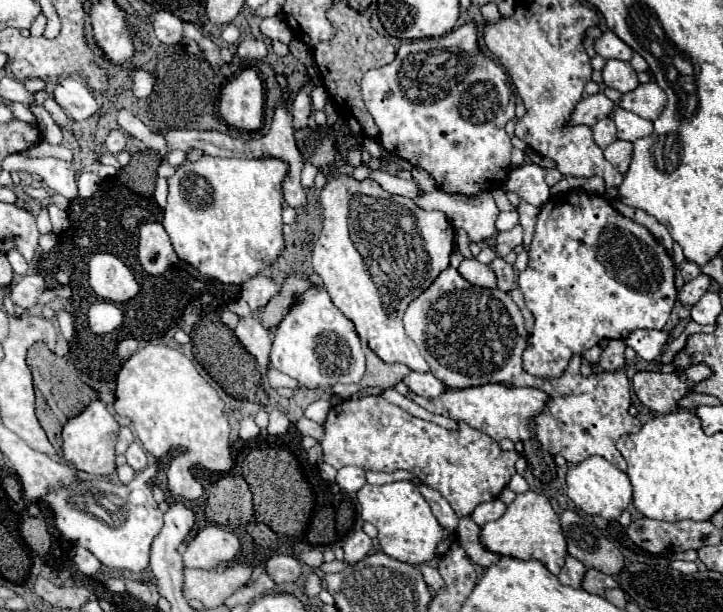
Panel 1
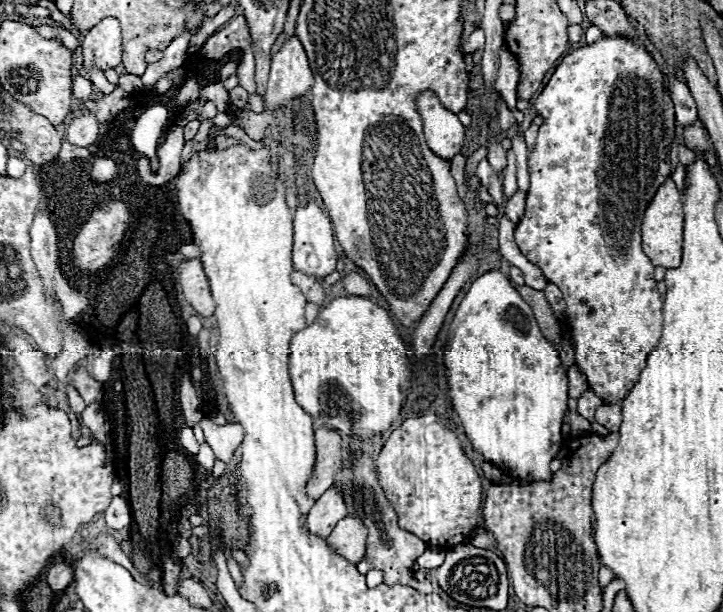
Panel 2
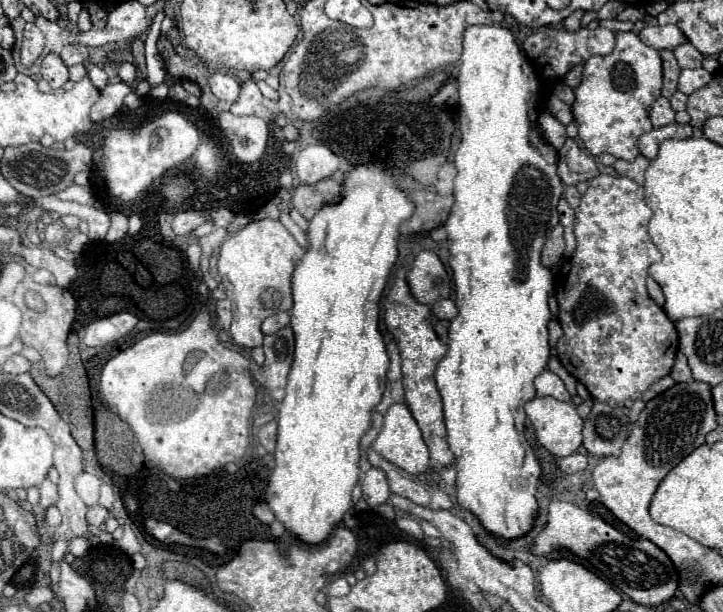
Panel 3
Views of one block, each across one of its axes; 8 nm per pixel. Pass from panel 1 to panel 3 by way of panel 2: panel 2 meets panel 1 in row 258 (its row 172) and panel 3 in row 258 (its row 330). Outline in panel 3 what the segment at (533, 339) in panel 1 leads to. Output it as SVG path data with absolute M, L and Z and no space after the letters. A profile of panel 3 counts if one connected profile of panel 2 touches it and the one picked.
M600 174L590 180L588 192L576 208L574 234L578 246L570 258L570 268L564 274L558 274L560 278L556 282L556 298L560 304L558 322L564 330L558 340L558 356L564 358L560 362L588 388L594 400L612 408L630 408L654 382L668 376L678 352L678 332L674 322L646 292L648 268L662 258L648 236L650 218L652 210L644 200L644 188L634 180L610 174Z

